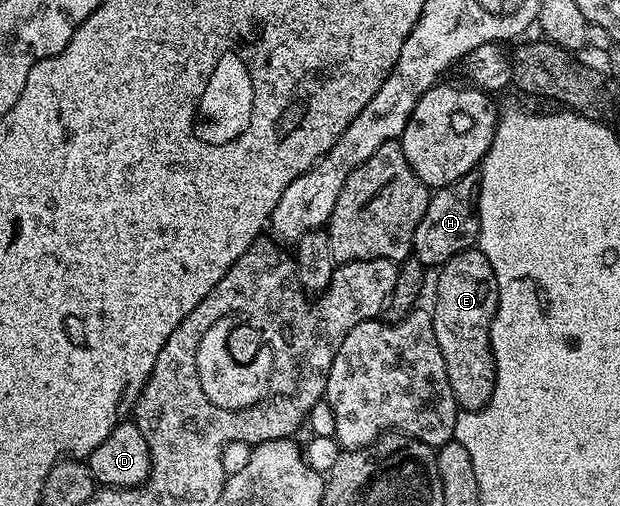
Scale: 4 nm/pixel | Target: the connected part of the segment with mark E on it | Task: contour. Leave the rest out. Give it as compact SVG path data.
M476 247L455 254L440 265L437 301L431 307L435 342L443 350L447 378L457 399L458 409L477 412L489 405L495 382L495 362L489 345L491 322L497 313L497 283L491 262Z

